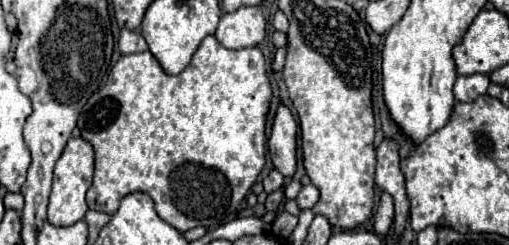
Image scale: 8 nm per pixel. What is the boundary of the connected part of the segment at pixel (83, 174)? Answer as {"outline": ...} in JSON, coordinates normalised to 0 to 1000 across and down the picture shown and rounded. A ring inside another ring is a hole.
{"outline":[[[138,563],[122,637],[114,645],[114,661],[106,678],[106,751],[102,751],[98,833],[94,833],[94,906],[102,922],[138,922],[165,890],[165,873],[173,857],[173,841],[165,824],[165,792],[181,751],[181,710],[185,710],[181,596],[161,563]]]}

